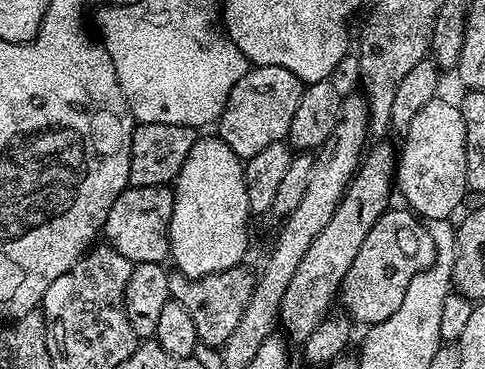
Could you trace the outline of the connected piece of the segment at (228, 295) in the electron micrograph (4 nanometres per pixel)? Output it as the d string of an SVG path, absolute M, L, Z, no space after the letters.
M241 263L205 277L187 277L175 271L169 272L170 298L186 307L201 345L223 347L230 335L234 335L234 327L238 327L238 319L242 319L242 311L246 311L256 286L257 274L251 273L246 266Z

